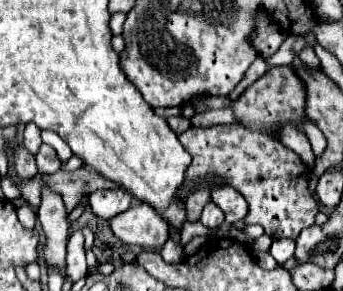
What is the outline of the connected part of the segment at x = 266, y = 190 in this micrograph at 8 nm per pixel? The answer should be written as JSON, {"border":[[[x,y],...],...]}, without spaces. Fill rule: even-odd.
{"border":[[[219,124],[211,128],[189,128],[179,136],[179,142],[191,154],[193,162],[185,172],[187,180],[201,182],[215,174],[239,190],[249,202],[249,214],[245,224],[261,224],[265,234],[271,238],[297,238],[299,232],[315,222],[319,212],[317,200],[307,190],[309,170],[301,158],[283,146],[267,138],[265,134],[255,134],[245,130],[241,124]]]}

